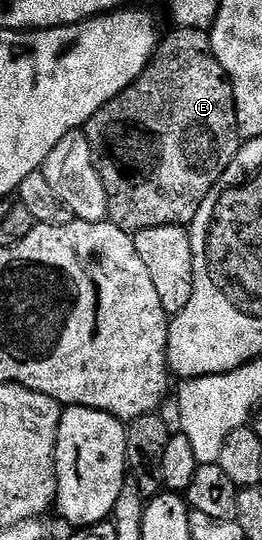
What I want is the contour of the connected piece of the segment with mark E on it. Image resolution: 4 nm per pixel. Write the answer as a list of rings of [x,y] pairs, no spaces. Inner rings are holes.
[[[177,27],[173,29],[170,35],[162,34],[157,47],[153,51],[151,61],[139,73],[139,77],[127,89],[123,89],[95,117],[91,117],[84,125],[84,133],[87,141],[91,145],[91,157],[99,177],[103,181],[103,189],[107,189],[107,205],[109,206],[108,222],[114,223],[119,229],[136,233],[143,229],[151,229],[155,225],[175,225],[176,227],[185,227],[193,222],[195,213],[199,213],[199,205],[207,201],[207,193],[223,177],[225,170],[231,165],[231,161],[236,157],[237,150],[241,148],[242,138],[237,131],[237,110],[235,109],[235,97],[233,96],[233,86],[225,76],[225,71],[219,65],[215,53],[211,49],[209,40],[209,31],[200,31],[199,29],[187,29],[186,27]]]

